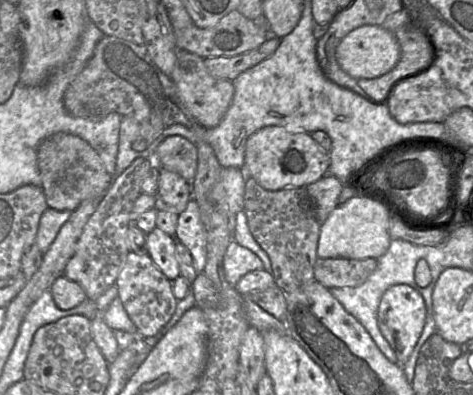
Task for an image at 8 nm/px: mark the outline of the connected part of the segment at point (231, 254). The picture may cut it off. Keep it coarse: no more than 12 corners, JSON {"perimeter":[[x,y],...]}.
{"perimeter":[[231,241],[223,259],[226,281],[264,270],[259,257]]}

